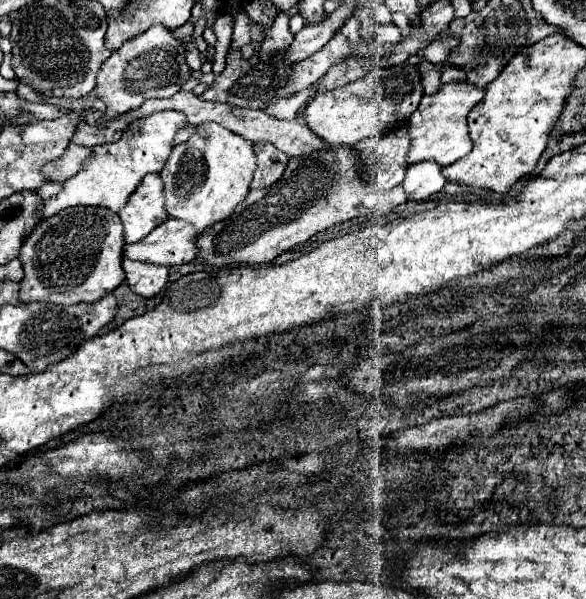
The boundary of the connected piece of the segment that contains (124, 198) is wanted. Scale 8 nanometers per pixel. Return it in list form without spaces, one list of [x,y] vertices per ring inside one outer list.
[[[161,111],[145,119],[137,119],[135,123],[129,125],[129,129],[123,131],[121,141],[99,145],[93,149],[95,157],[85,165],[85,169],[81,169],[77,175],[67,179],[59,195],[43,201],[39,219],[45,219],[65,207],[75,207],[75,205],[101,205],[119,213],[127,205],[133,191],[139,187],[141,179],[147,173],[159,173],[163,169],[165,161],[171,155],[173,139],[177,131],[183,129],[185,125],[187,117],[181,111]]]

